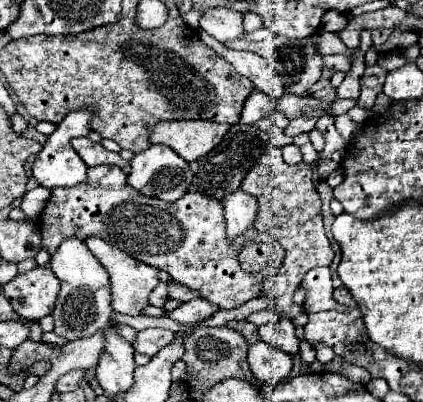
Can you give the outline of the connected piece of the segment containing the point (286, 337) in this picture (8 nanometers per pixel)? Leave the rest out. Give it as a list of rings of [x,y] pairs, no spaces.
[[[279,320],[275,324],[263,324],[263,326],[259,326],[259,336],[261,336],[261,340],[277,346],[279,350],[283,350],[287,354],[299,352],[299,340],[297,340],[295,326],[291,320]]]

